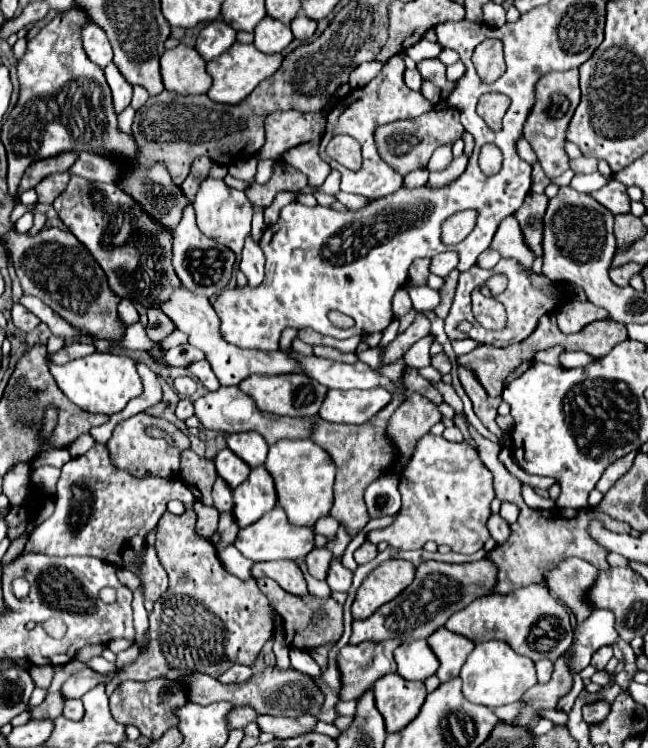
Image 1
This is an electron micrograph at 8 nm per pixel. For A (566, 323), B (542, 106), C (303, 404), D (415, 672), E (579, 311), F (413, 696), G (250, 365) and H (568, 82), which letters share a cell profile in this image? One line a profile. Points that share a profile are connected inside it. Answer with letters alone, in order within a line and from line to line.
A E
B H
C
D
F
G

